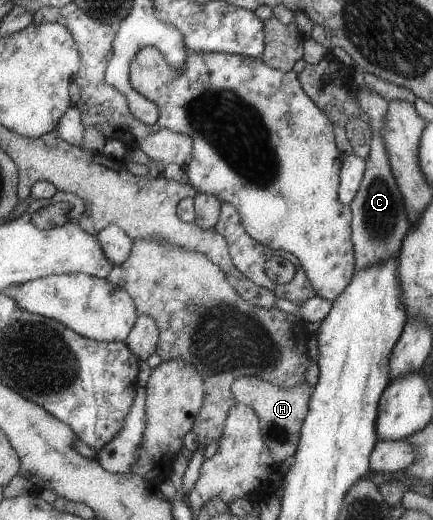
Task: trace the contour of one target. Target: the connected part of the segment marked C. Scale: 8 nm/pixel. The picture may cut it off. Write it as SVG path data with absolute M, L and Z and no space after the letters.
M363 86L357 87L356 102L371 121L372 137L368 157L364 160L364 173L357 192L350 202L352 220L352 253L354 270L358 271L369 265L382 263L393 257L400 249L400 242L409 229L408 218L405 214L399 189L392 175L384 144L380 135L387 101L375 92Z

